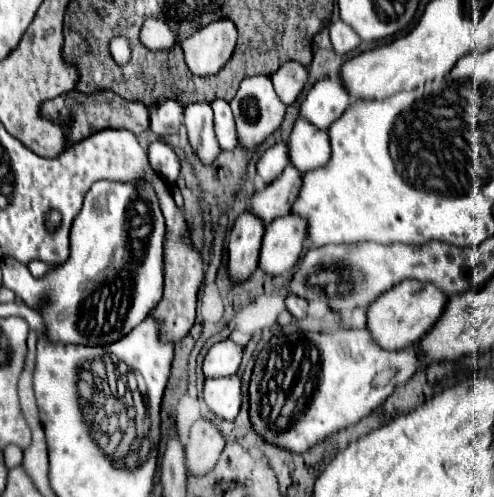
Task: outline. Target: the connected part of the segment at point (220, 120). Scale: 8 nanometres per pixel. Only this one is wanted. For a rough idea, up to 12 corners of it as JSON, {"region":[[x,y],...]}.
{"region":[[214,100],[222,150],[238,148],[236,122],[226,100]]}

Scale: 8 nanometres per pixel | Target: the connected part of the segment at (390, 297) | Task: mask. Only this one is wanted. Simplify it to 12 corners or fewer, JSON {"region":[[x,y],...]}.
{"region":[[404,280],[366,310],[384,350],[416,344],[440,318],[446,294]]}

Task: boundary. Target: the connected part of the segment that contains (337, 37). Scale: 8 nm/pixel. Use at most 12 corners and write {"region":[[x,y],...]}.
{"region":[[342,20],[330,24],[330,40],[338,54],[360,44],[360,36]]}

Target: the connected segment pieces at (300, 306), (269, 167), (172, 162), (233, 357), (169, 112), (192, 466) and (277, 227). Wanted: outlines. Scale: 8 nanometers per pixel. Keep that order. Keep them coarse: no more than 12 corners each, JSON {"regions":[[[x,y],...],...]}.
{"regions":[[[296,294],[286,296],[286,308],[296,320],[306,316],[308,302]],[[274,144],[256,162],[258,176],[270,184],[288,166],[286,146]],[[156,140],[148,158],[156,174],[174,184],[180,160],[170,144]],[[214,344],[202,362],[206,378],[236,374],[242,346]],[[174,100],[150,112],[150,130],[158,136],[178,134],[184,108]],[[198,418],[186,444],[190,476],[208,474],[224,450],[214,424]],[[288,214],[266,226],[260,270],[290,272],[306,238],[306,222]]]}

